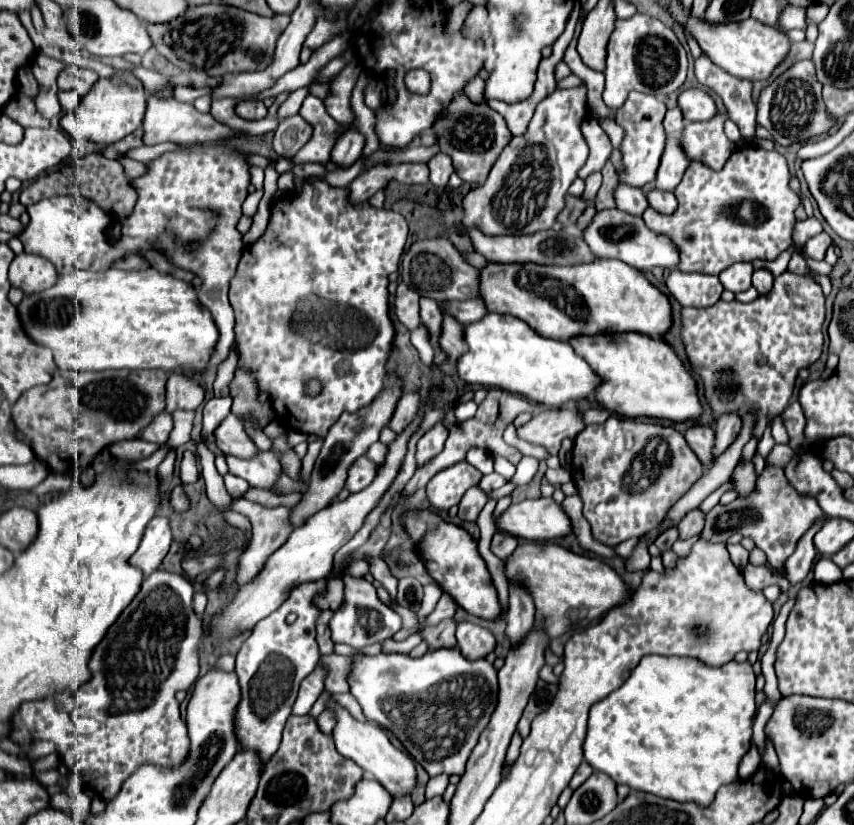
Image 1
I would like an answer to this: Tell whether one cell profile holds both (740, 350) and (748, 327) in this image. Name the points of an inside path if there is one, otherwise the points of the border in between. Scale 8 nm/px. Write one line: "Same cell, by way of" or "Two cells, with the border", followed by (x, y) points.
Same cell, by way of (747, 341)

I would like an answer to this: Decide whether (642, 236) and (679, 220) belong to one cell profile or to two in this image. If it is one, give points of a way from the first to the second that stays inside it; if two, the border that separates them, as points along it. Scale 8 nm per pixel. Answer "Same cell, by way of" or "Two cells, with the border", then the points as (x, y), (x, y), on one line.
Two cells, with the border (642, 217), (649, 230), (661, 233), (663, 236), (668, 236), (672, 243), (676, 245), (680, 253), (680, 264), (677, 268)

